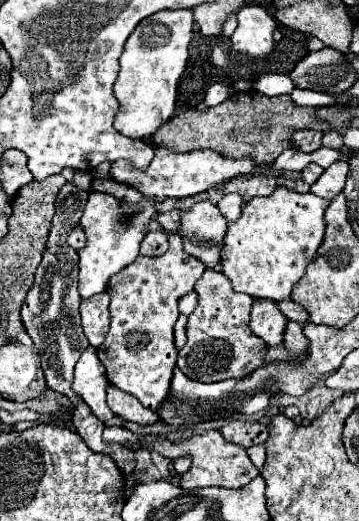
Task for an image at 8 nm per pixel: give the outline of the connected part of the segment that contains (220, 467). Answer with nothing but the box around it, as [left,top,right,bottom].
[103,426,259,489]

